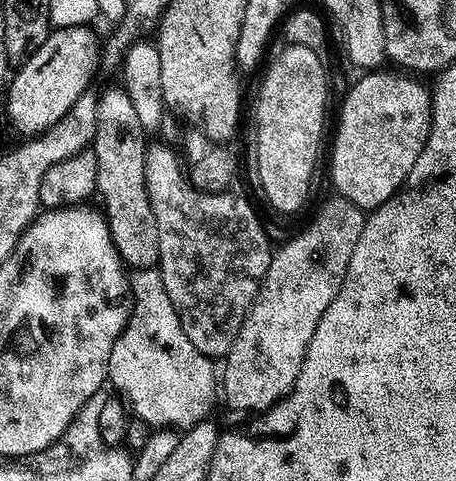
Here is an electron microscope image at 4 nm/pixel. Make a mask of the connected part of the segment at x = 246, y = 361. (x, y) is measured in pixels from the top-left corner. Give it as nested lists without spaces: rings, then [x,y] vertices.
[[[340,196],[332,197],[318,208],[317,215],[310,220],[306,230],[299,231],[290,242],[273,250],[273,258],[269,261],[249,315],[243,320],[229,353],[223,359],[223,402],[225,398],[226,404],[233,410],[268,411],[293,389],[311,344],[311,336],[315,336],[315,328],[323,312],[327,312],[331,300],[335,300],[347,276],[351,252],[355,252],[355,243],[359,241],[359,232],[363,232],[367,214],[351,200]]]

